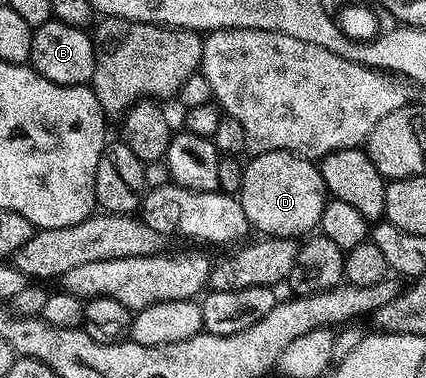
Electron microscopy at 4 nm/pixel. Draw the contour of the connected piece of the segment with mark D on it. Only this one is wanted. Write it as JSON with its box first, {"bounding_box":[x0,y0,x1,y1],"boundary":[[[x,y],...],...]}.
{"bounding_box":[238,150,326,238],"boundary":[[[271,150],[256,154],[252,163],[244,166],[244,179],[238,195],[248,217],[249,227],[256,226],[269,238],[308,236],[319,227],[326,201],[324,181],[319,165],[311,158],[301,158],[289,150]]]}

